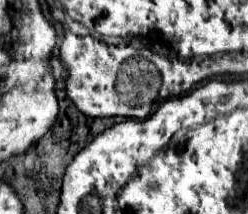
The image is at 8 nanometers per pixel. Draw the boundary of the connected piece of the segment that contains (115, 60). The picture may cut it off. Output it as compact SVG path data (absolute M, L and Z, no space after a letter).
M93 36L85 37L64 37L61 43L61 60L69 68L69 78L67 78L67 94L69 98L81 108L81 112L89 116L129 116L129 118L147 118L153 112L153 104L143 104L141 108L129 108L115 90L115 78L122 62L127 59L125 54L134 56L136 49L130 44L120 44L114 46L107 44L103 40L97 40Z

